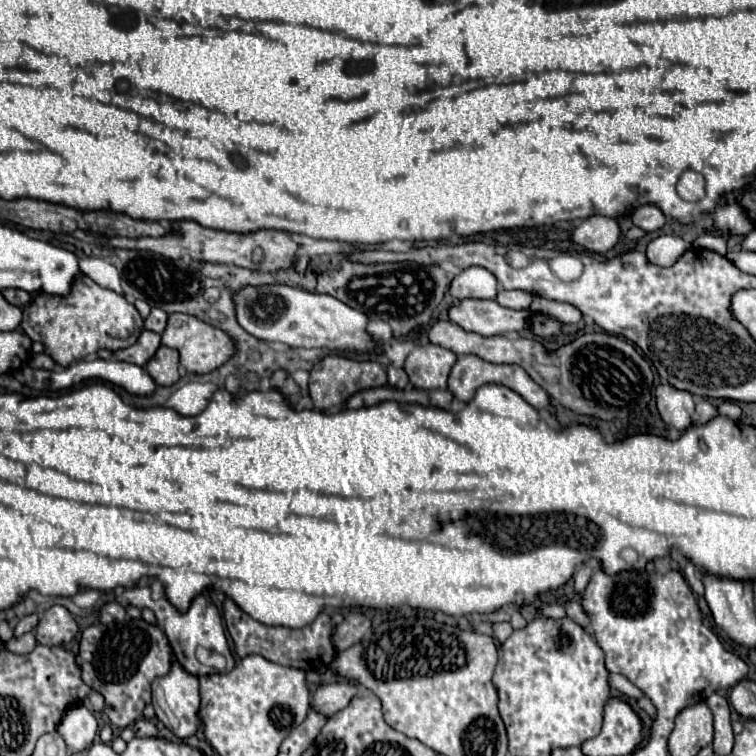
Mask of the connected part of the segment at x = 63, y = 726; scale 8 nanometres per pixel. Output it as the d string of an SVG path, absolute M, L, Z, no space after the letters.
M83 703L69 707L57 727L57 733L65 739L69 751L87 749L93 743L97 731L99 731L97 719Z

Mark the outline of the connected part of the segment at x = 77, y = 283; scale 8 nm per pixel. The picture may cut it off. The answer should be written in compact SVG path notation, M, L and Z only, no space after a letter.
M79 273L71 285L67 295L49 295L39 293L23 311L21 329L33 339L45 345L45 351L55 359L57 365L67 367L73 361L85 359L99 349L125 349L131 347L141 331L143 319L139 311L119 293L111 289L103 289L87 275Z

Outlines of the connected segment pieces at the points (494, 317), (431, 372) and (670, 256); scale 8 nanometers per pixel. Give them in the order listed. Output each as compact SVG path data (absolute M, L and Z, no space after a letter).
M461 299L449 307L449 319L465 331L479 335L499 335L527 329L531 311L513 311L493 299Z
M433 343L415 345L415 349L407 355L405 371L411 379L411 385L417 389L445 389L449 371L457 355L449 349L443 349Z
M661 235L647 245L647 259L659 267L675 265L691 245L678 235Z

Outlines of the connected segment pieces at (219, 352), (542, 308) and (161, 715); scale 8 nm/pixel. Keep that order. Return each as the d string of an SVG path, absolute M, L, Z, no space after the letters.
M183 313L169 315L167 327L165 327L161 337L163 337L161 339L163 345L179 351L181 365L191 373L211 373L211 371L219 369L225 361L229 361L235 355L235 347L237 347L235 339L229 333L225 333L223 329L213 327L211 323L205 323L199 317L183 315Z
M533 297L531 311L533 313L551 315L551 317L559 319L561 323L579 323L583 319L583 313L577 307L573 307L569 303L559 303L559 301L543 299L543 297Z
M173 663L169 675L155 679L151 684L151 690L156 692L152 693L152 705L160 722L181 739L197 735L201 727L199 721L201 697L199 697L199 681L195 675L187 673L179 663Z

